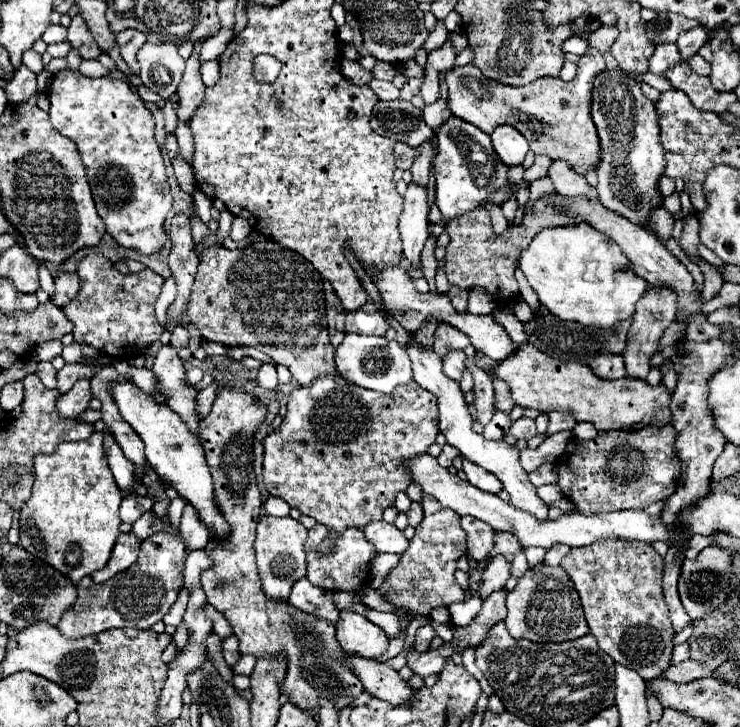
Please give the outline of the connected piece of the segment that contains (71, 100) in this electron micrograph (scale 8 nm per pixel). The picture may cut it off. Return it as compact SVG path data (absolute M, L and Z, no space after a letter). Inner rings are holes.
M68 68L54 74L48 98L52 126L78 146L106 232L122 248L146 256L160 252L168 242L164 220L172 206L172 194L162 150L154 140L152 112L132 92L126 80L86 78Z

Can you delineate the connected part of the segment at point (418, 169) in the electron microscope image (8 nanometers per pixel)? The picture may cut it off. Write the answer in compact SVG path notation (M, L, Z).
M424 142L422 146L418 146L420 148L420 156L418 156L418 160L412 164L412 168L410 168L410 172L412 172L412 182L416 184L420 184L420 186L424 186L424 184L428 184L428 172L430 172L430 162L432 162L432 156L434 156L434 152L432 152L432 142Z

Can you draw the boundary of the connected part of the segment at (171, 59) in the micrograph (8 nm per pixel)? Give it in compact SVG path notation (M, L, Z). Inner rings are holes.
M146 42L138 50L138 66L140 80L150 90L158 92L164 100L168 100L184 74L186 62L180 58L178 48L174 44L150 44Z

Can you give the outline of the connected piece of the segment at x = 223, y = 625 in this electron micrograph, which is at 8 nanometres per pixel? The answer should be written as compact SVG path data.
M206 604L204 610L206 610L208 618L212 618L212 622L214 622L214 632L216 632L220 638L226 638L228 634L232 634L232 628L230 628L230 624L226 622L226 618L224 618L212 604Z

